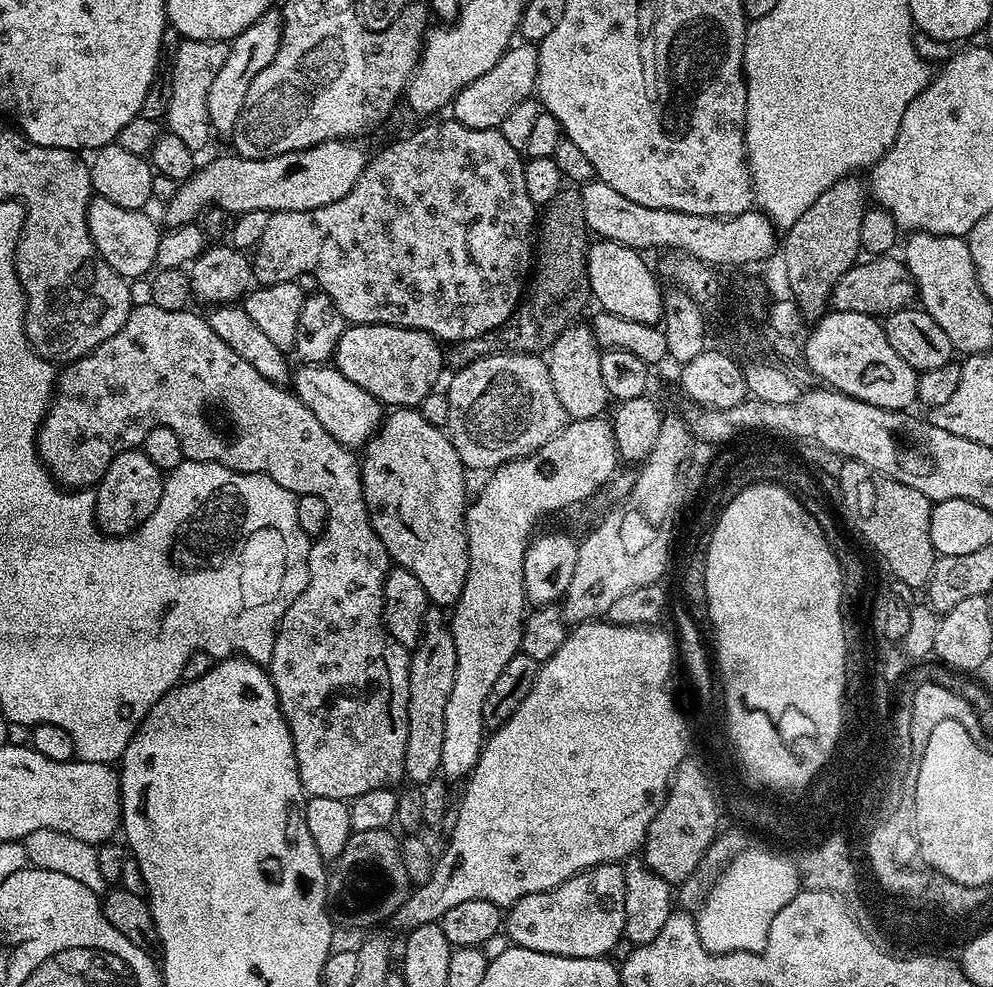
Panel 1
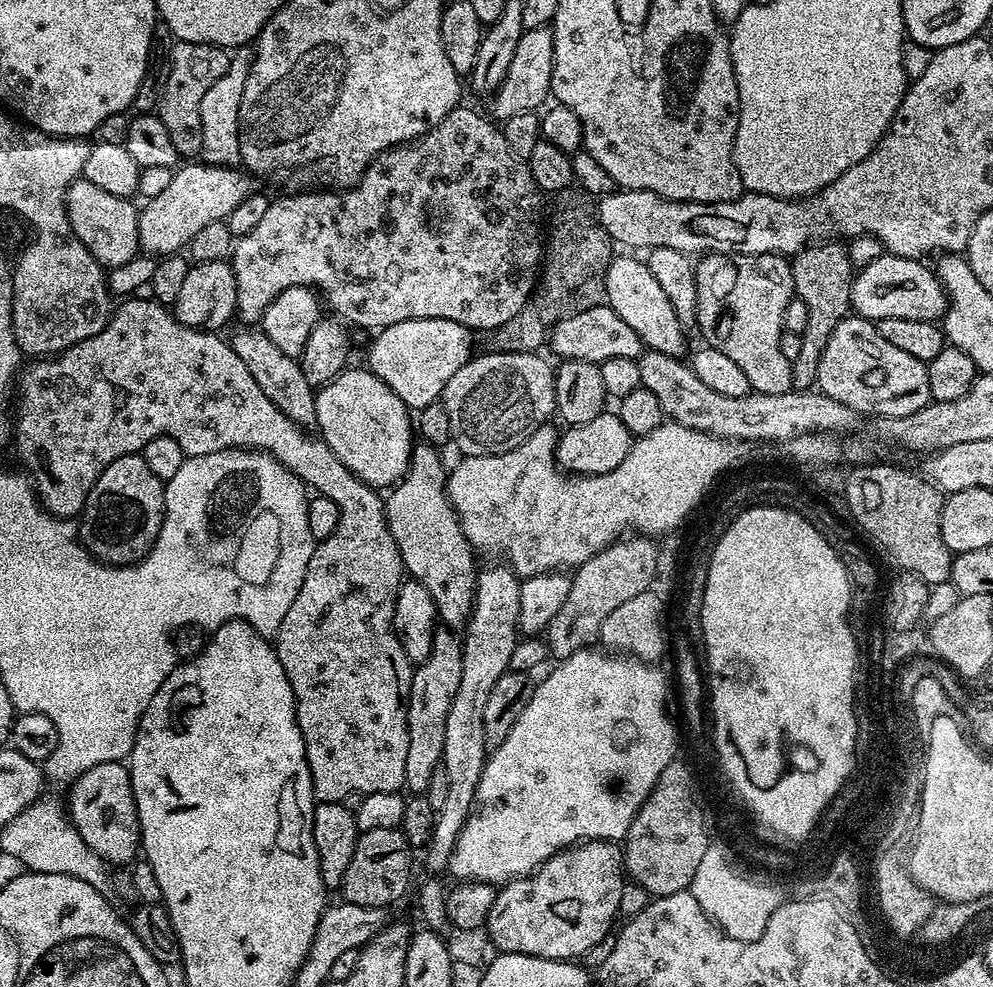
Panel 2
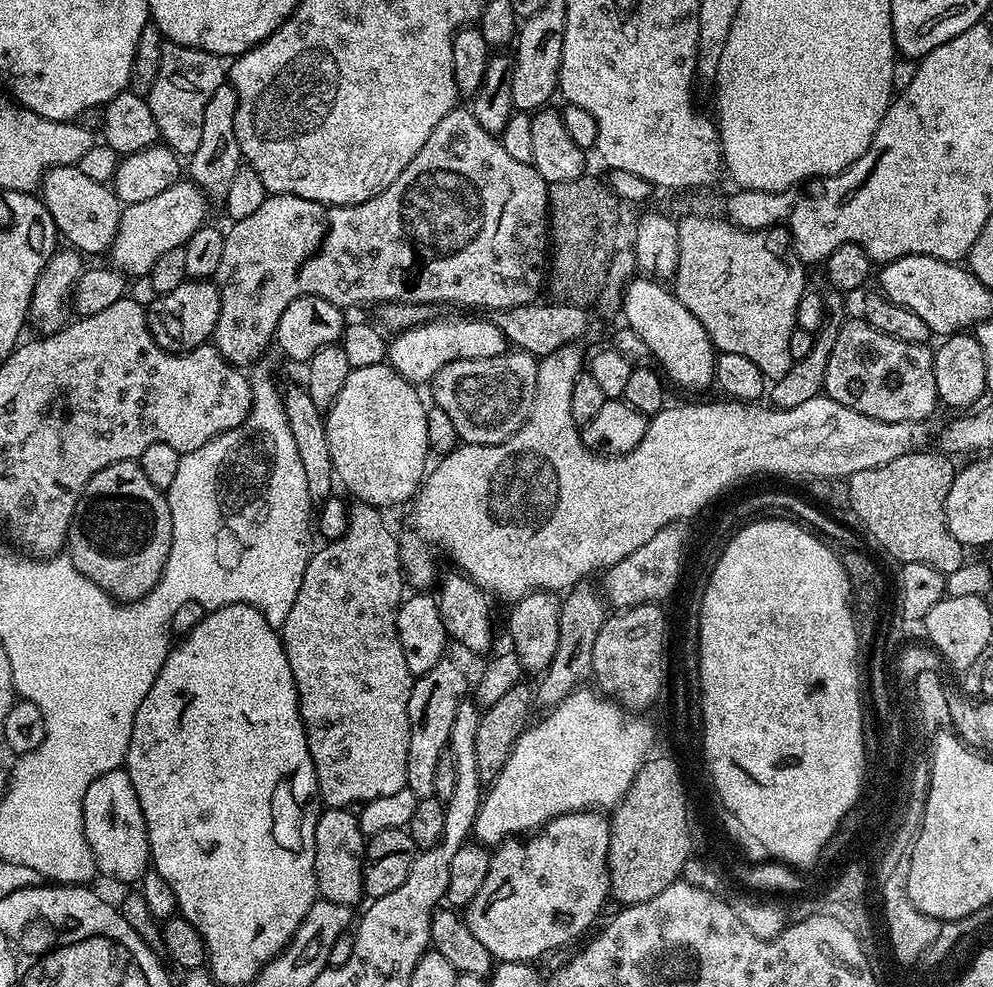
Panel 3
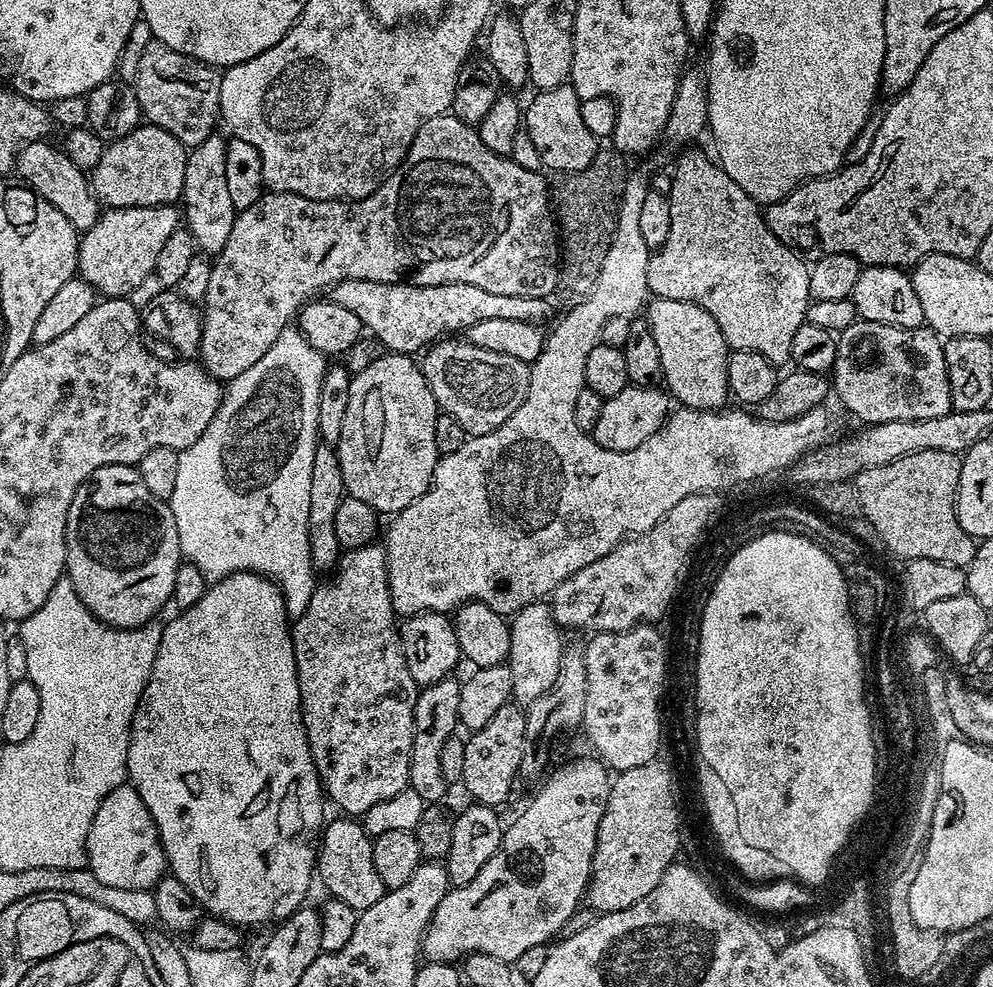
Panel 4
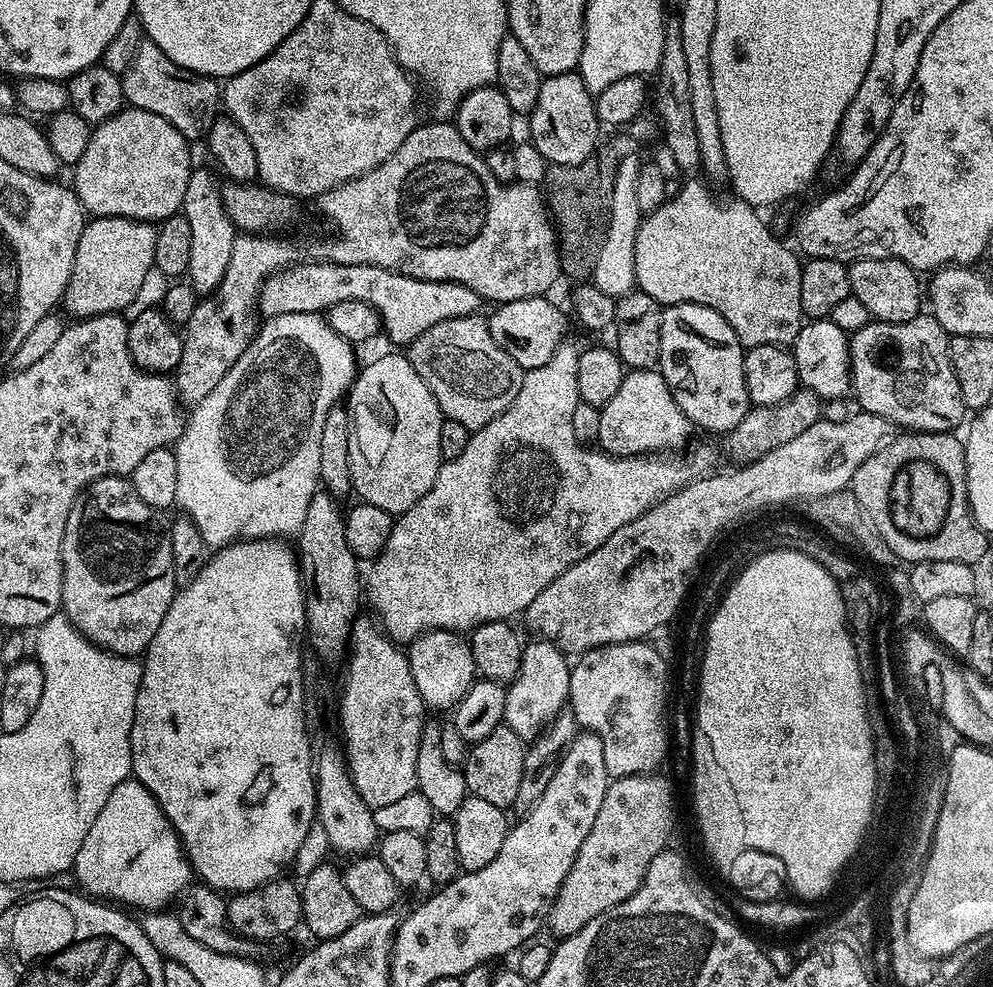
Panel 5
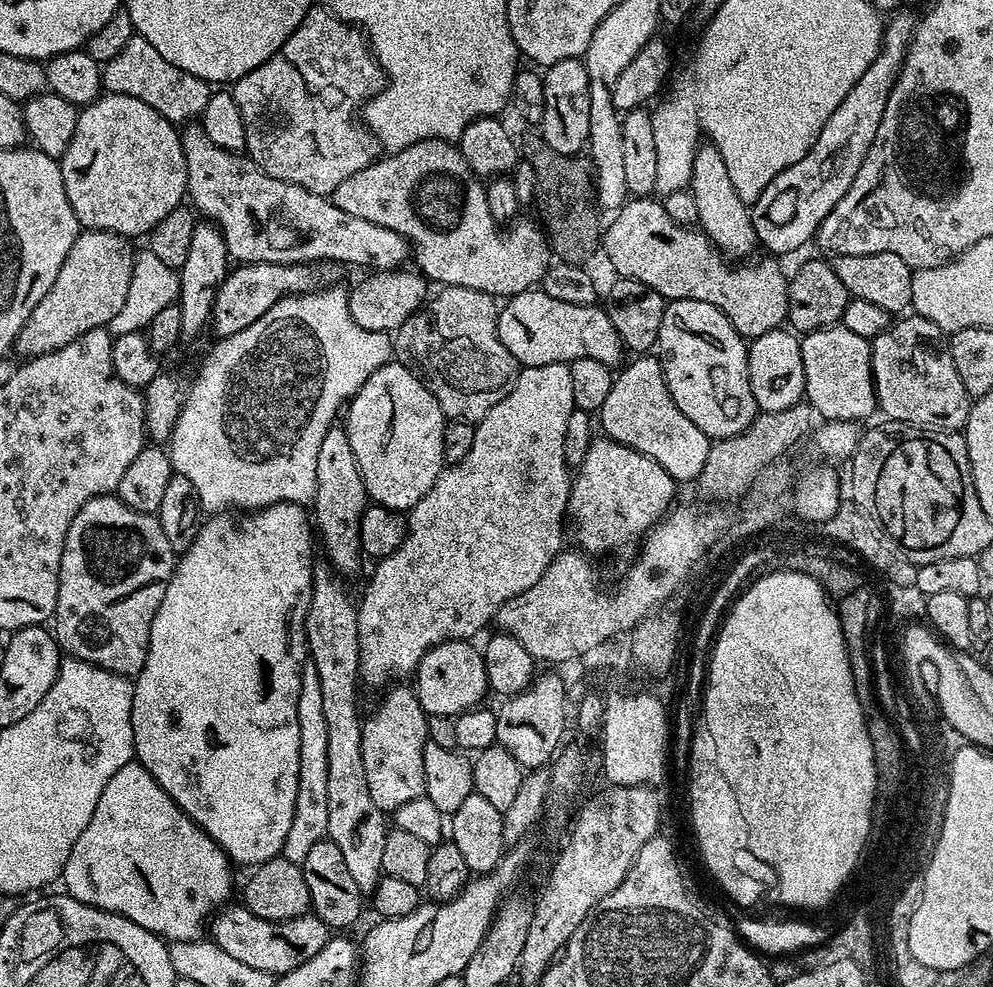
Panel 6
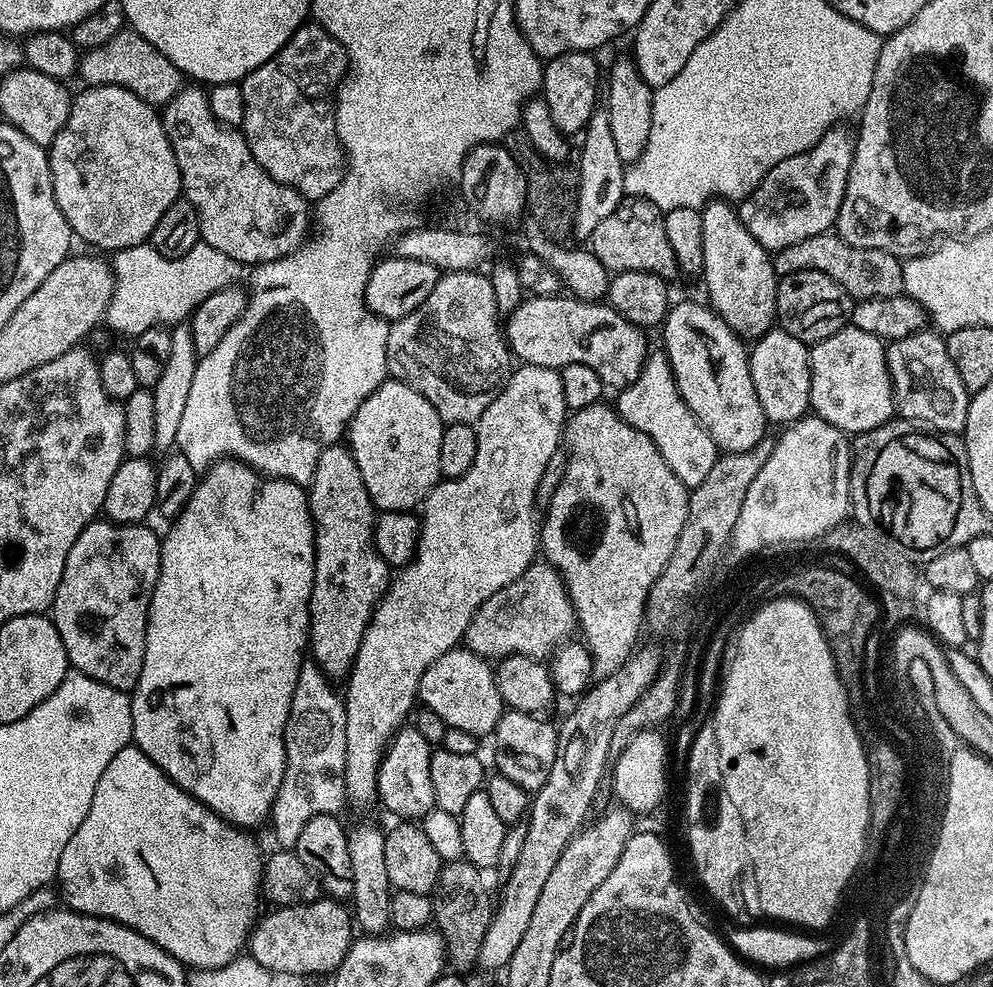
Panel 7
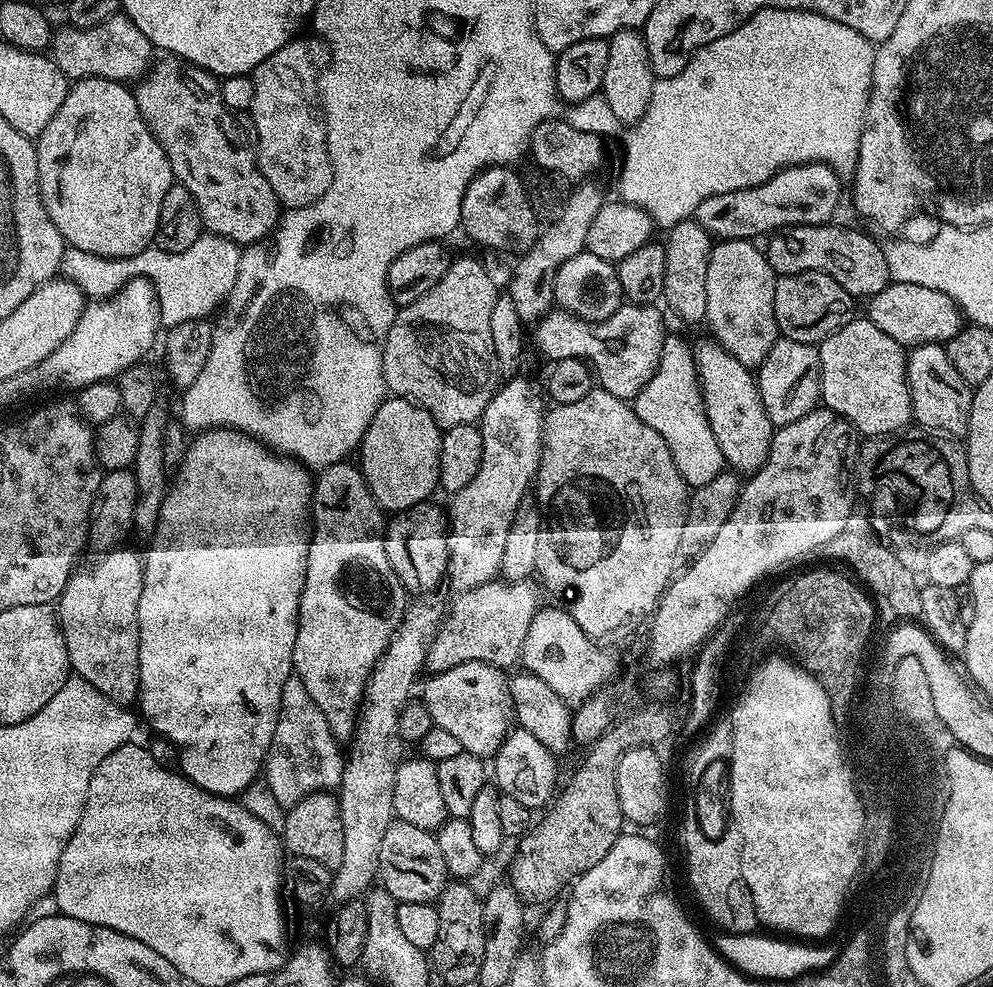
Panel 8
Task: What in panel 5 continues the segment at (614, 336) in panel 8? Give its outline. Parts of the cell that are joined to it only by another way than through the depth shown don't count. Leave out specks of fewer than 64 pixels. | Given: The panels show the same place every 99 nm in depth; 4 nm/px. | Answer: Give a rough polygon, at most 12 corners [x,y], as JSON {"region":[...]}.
{"region":[[547,295],[496,304],[490,338],[525,370],[565,339]]}

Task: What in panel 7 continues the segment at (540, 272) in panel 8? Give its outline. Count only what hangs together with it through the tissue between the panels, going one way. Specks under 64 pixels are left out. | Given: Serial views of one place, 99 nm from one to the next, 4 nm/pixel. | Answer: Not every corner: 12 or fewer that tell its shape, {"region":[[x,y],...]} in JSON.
{"region":[[607,111],[580,144],[574,236],[591,241],[624,203],[626,166]]}

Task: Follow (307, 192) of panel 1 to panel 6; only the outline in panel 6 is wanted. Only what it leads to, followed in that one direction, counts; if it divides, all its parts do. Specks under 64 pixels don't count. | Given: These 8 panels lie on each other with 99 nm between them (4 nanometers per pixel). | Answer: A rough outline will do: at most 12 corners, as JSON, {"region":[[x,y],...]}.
{"region":[[81,230],[14,345],[41,356],[109,324],[134,248]]}

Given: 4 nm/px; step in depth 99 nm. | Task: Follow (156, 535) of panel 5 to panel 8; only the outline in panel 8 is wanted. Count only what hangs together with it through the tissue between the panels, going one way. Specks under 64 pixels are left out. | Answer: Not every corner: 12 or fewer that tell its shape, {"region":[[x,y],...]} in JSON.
{"region":[[144,557],[81,563],[58,601],[69,669],[115,704],[140,694]]}

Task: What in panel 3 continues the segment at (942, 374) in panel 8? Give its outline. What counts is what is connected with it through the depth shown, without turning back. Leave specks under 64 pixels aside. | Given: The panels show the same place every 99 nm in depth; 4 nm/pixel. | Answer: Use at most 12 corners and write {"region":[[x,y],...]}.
{"region":[[840,327],[824,392],[882,422],[938,408],[928,344]]}

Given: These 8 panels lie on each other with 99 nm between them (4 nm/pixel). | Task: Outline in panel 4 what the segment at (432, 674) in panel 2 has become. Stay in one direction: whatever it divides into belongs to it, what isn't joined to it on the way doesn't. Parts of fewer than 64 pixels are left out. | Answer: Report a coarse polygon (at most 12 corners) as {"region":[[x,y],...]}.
{"region":[[460,680],[423,685],[408,787],[440,802],[441,751],[457,731]]}

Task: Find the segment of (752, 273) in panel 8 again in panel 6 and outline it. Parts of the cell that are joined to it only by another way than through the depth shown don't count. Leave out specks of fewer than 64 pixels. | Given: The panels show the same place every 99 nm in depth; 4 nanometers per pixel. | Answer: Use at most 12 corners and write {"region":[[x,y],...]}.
{"region":[[696,149],[690,191],[699,231],[740,262],[757,251],[720,149]]}

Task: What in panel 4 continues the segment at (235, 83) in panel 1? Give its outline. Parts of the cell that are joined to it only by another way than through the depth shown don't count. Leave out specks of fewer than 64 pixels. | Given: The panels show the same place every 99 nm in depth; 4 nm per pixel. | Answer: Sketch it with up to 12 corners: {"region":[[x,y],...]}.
{"region":[[214,134],[186,162],[182,220],[205,257],[230,242],[236,207],[228,140]]}

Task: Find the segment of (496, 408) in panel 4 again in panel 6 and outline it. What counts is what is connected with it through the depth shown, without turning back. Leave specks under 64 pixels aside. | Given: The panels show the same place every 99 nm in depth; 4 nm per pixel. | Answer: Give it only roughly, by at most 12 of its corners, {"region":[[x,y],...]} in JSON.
{"region":[[444,286],[394,356],[452,422],[478,422],[521,365],[497,301]]}

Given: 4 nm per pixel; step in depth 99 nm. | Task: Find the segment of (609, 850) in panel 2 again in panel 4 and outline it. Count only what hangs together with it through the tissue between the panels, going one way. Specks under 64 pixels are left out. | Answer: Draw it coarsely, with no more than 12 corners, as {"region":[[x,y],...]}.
{"region":[[580,756],[449,887],[425,961],[517,962],[588,891],[612,780]]}

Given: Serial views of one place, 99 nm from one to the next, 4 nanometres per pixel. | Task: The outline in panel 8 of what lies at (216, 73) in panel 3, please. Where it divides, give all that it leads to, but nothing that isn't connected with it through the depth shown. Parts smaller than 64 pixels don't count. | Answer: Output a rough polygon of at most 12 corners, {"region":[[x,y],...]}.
{"region":[[132,19],[64,26],[50,55],[72,82],[136,82],[154,64]]}

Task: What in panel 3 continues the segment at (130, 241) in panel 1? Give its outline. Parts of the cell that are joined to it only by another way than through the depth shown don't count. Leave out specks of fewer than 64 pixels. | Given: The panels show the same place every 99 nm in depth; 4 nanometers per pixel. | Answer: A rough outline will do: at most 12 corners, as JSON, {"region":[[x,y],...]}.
{"region":[[75,164],[40,181],[57,233],[85,257],[115,242],[122,205]]}

